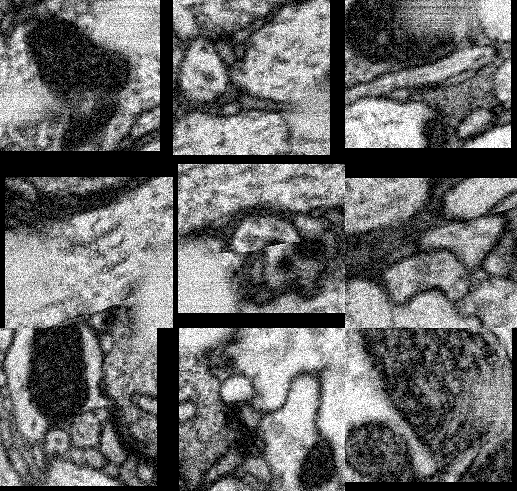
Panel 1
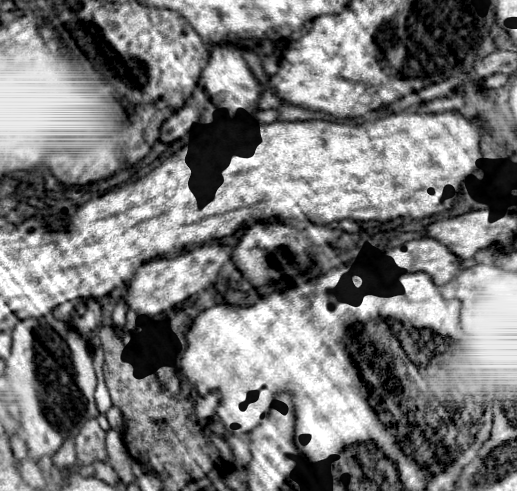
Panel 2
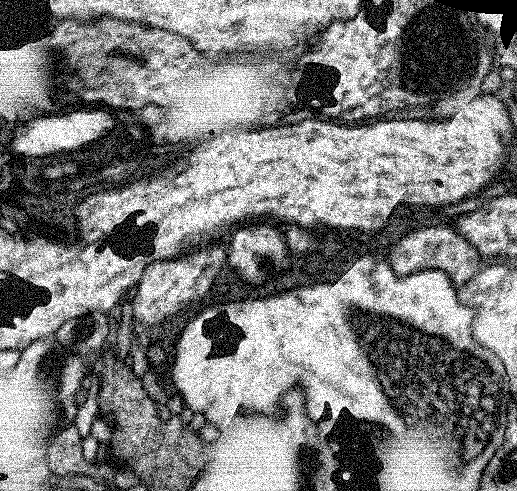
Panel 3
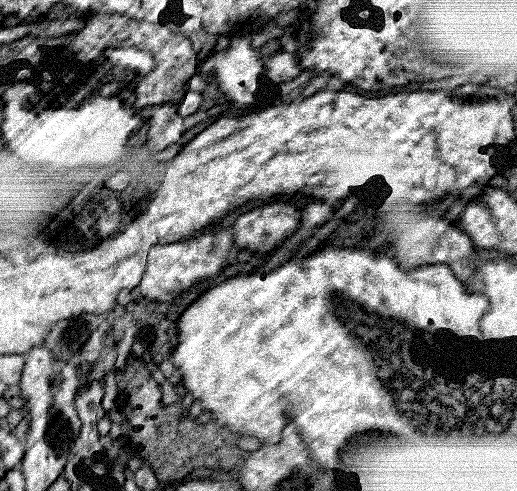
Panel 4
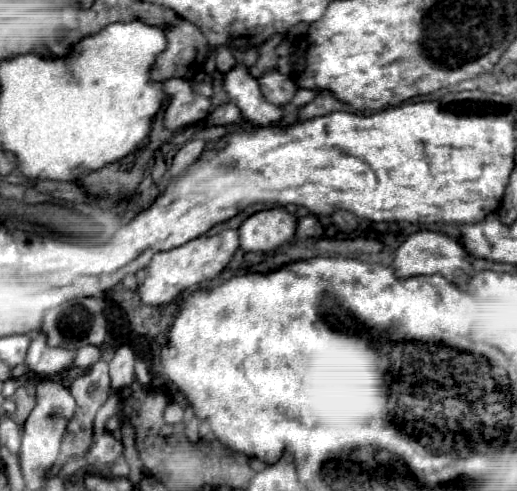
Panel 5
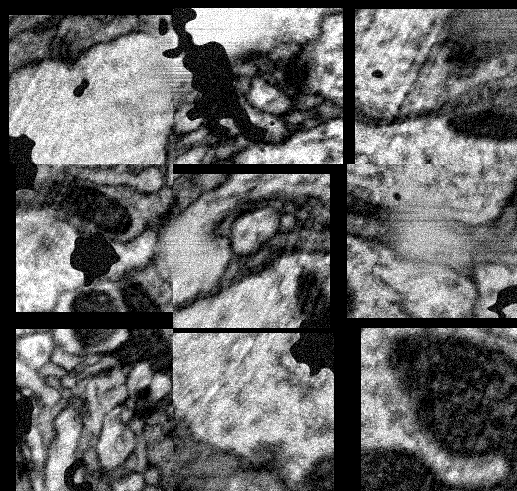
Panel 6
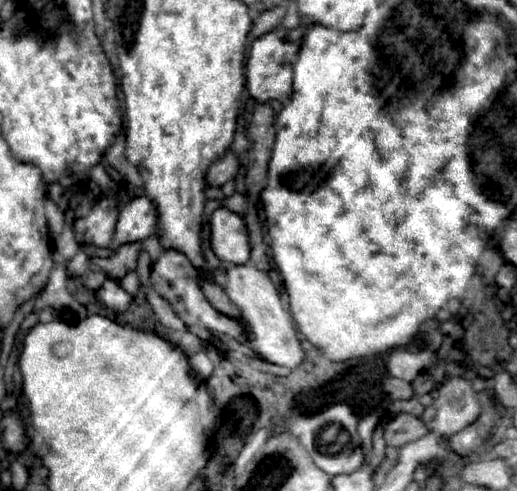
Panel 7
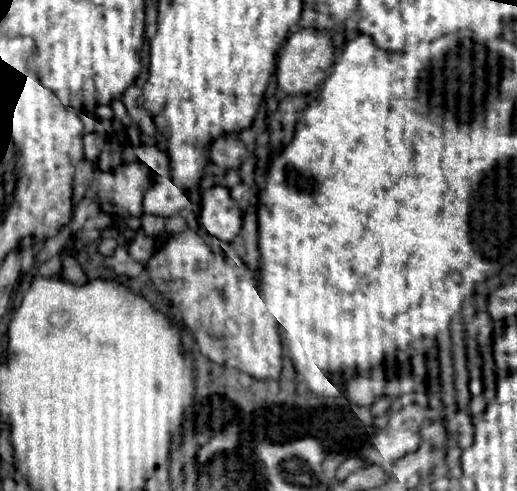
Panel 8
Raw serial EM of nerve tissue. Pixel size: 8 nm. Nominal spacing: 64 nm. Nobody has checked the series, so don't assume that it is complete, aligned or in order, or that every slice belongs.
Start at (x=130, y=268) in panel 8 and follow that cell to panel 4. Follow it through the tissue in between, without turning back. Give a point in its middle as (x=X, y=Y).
(x=164, y=128)

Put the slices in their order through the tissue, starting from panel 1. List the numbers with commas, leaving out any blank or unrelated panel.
1, 2, 3, 4, 5, 6, 7, 8

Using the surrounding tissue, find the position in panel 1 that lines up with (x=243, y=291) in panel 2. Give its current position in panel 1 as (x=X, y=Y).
(x=270, y=271)

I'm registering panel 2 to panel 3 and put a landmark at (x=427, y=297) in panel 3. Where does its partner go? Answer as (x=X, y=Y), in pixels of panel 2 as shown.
(x=416, y=295)

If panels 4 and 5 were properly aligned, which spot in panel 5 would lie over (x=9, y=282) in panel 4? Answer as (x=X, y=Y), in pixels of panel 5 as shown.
(x=12, y=269)

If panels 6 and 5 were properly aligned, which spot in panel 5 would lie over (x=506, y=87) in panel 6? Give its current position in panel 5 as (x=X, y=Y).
(x=495, y=78)

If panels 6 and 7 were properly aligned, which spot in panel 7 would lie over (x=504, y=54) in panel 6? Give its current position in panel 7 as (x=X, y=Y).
(x=71, y=4)

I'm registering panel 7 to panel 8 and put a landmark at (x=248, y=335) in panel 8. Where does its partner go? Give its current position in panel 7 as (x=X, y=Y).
(x=257, y=331)

